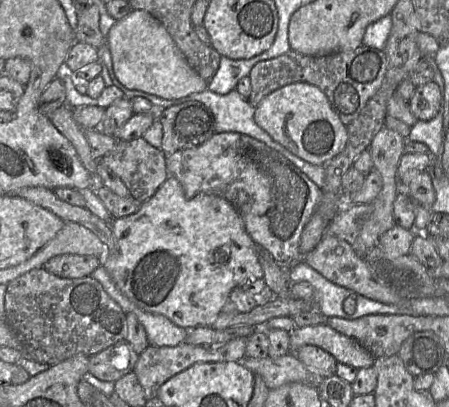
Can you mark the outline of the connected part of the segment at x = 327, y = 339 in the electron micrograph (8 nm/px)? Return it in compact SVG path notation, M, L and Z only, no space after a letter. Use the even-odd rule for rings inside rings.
M327 324L295 328L290 332L290 353L300 347L314 345L330 353L338 362L357 369L371 367L375 357L355 339L350 338Z

